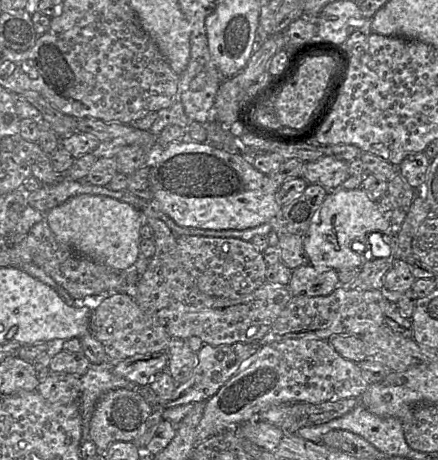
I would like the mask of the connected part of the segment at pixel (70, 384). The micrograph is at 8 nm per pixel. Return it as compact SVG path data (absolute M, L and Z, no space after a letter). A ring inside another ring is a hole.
M52 373L37 387L37 392L53 404L69 404L80 400L81 376L70 373Z

